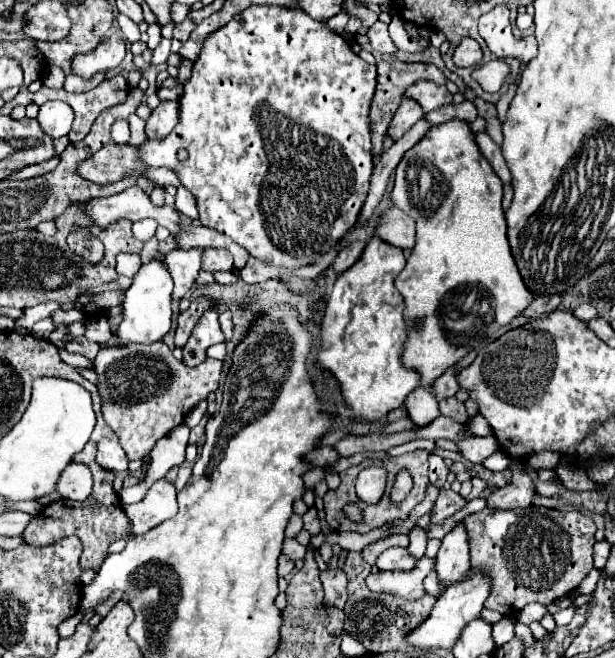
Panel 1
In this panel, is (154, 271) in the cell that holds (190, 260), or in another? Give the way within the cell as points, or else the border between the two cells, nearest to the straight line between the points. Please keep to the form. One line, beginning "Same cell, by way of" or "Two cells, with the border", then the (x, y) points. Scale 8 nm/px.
Two cells, with the border (161, 260), (164, 267), (167, 267), (168, 273), (172, 276), (172, 281), (174, 282), (171, 294), (173, 300)

